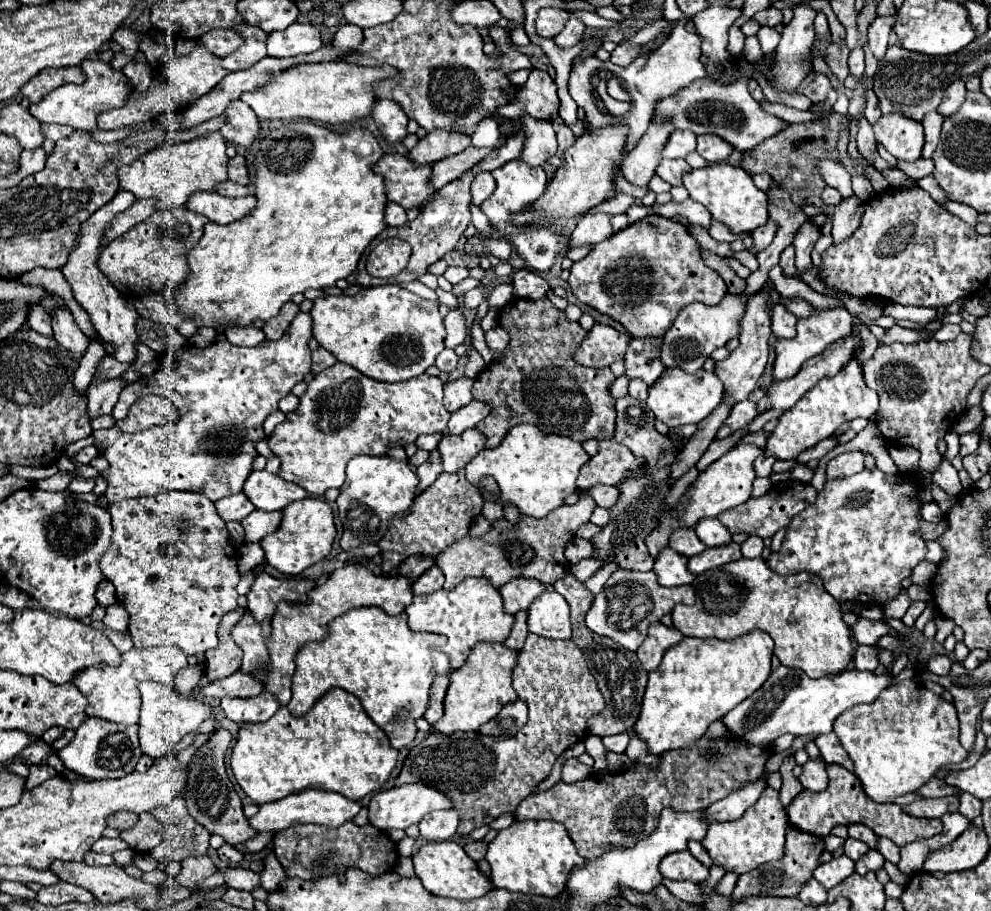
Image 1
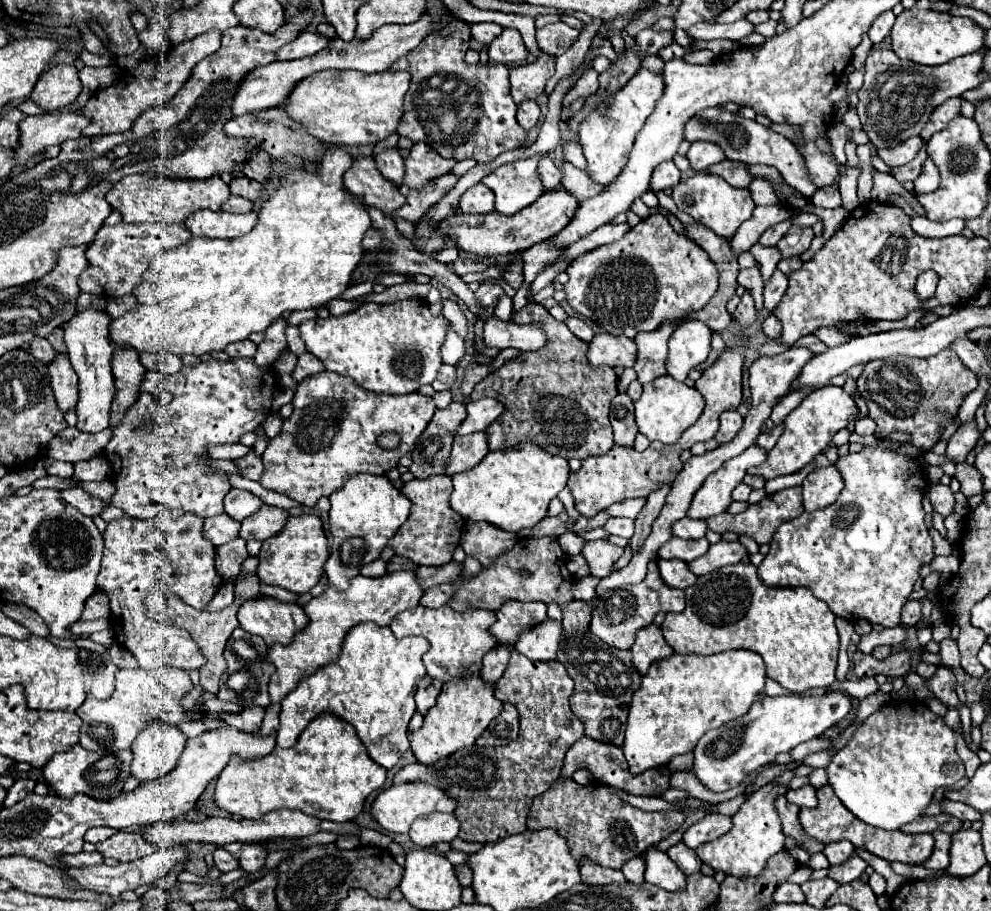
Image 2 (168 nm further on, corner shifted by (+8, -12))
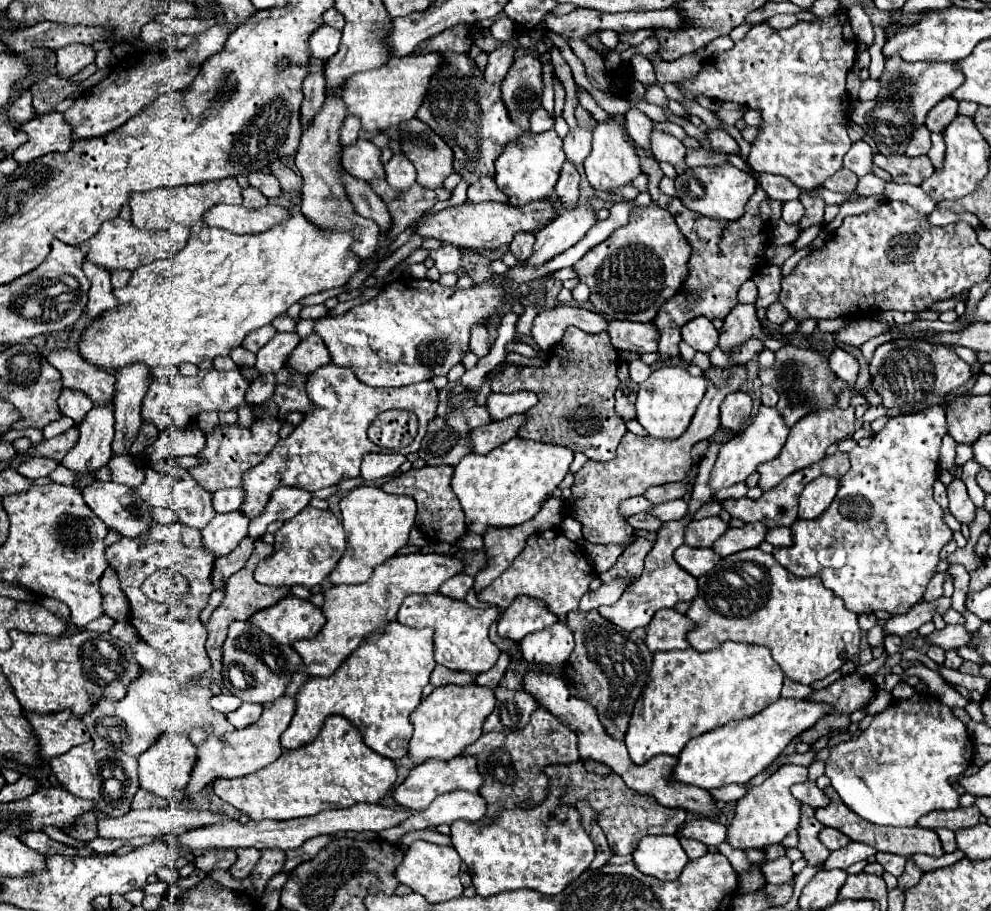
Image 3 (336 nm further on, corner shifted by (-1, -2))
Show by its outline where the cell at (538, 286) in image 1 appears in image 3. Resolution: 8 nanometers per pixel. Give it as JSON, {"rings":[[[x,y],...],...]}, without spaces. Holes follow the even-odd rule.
{"rings":[[[517,233],[509,245],[511,253],[517,257],[519,263],[527,261],[531,257],[533,251],[533,243],[535,243],[535,235],[533,233]]]}

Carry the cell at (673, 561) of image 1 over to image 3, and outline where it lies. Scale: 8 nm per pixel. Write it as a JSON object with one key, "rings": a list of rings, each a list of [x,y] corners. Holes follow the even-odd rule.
{"rings":[[[681,545],[675,551],[675,561],[693,577],[701,577],[707,571],[711,571],[719,559],[719,553],[715,555],[713,549],[695,549],[689,545]]]}

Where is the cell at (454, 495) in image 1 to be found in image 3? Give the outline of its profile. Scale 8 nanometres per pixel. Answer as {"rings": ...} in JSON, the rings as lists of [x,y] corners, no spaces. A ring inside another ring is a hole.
{"rings":[[[425,465],[419,469],[409,469],[407,473],[401,473],[399,477],[393,477],[381,489],[387,493],[403,493],[403,495],[413,497],[417,503],[415,527],[431,539],[455,543],[467,531],[467,527],[465,527],[465,515],[463,515],[463,509],[459,505],[459,499],[449,485],[451,473],[453,473],[453,469],[447,465],[439,465],[439,467]]]}

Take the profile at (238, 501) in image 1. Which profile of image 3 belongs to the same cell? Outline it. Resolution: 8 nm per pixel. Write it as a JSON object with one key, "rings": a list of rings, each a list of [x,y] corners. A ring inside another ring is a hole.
{"rings":[[[239,511],[227,515],[215,515],[215,519],[201,531],[203,547],[217,557],[231,553],[241,539],[245,539],[249,527],[249,519]]]}

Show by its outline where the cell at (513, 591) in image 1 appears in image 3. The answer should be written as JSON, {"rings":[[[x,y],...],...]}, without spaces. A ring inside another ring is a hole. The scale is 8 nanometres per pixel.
{"rings":[[[519,597],[499,619],[499,635],[519,643],[525,635],[547,629],[555,621],[557,617],[551,615],[543,603],[531,597]]]}

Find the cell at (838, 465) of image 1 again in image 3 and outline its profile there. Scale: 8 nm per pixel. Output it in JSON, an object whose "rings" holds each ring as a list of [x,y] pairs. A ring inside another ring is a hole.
{"rings":[[[819,477],[813,479],[799,497],[799,519],[817,519],[837,495],[839,479],[835,477]]]}

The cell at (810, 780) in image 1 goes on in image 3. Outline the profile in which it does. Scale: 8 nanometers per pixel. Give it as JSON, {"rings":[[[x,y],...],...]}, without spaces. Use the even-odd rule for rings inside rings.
{"rings":[[[813,781],[793,785],[793,787],[791,787],[791,793],[795,795],[795,799],[799,799],[801,803],[805,803],[805,805],[809,805],[809,807],[813,807],[813,809],[827,807],[827,803],[829,803],[829,799],[825,797],[825,793],[823,793]]]}

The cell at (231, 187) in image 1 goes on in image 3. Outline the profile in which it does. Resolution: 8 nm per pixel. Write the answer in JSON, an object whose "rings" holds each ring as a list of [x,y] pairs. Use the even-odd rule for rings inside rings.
{"rings":[[[245,187],[243,189],[243,205],[245,207],[249,207],[249,209],[259,209],[259,207],[263,207],[263,205],[267,205],[269,203],[269,199],[263,195],[263,193],[259,193],[255,187]]]}

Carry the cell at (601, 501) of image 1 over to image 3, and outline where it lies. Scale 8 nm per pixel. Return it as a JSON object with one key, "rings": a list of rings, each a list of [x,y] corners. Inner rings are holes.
{"rings":[[[691,467],[687,477],[679,483],[671,483],[671,485],[663,485],[663,487],[651,487],[651,491],[647,491],[647,499],[651,503],[667,503],[667,501],[673,501],[673,499],[683,499],[687,495],[687,485],[695,481],[695,475],[697,469]]]}

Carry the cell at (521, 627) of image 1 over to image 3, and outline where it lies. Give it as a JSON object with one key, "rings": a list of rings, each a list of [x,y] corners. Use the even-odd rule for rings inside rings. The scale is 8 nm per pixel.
{"rings":[[[501,653],[501,657],[497,659],[497,663],[495,663],[489,671],[485,671],[485,673],[479,673],[479,675],[477,675],[475,683],[477,683],[477,685],[481,685],[481,687],[495,689],[495,687],[499,685],[499,681],[503,679],[503,675],[505,675],[507,667],[509,667],[509,659],[507,659],[507,655],[505,655],[505,653]]]}

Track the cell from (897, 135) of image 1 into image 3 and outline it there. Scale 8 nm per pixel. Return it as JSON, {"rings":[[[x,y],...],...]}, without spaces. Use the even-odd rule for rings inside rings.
{"rings":[[[921,125],[915,133],[913,133],[913,139],[909,141],[909,147],[907,147],[907,157],[919,157],[919,155],[927,155],[931,149],[931,139],[929,139],[929,131],[925,125]]]}

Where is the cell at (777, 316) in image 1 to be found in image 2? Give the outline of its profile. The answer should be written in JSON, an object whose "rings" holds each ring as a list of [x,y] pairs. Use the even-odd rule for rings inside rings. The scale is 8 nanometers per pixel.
{"rings":[[[770,315],[770,317],[762,323],[762,327],[764,327],[764,333],[766,333],[768,339],[776,339],[776,337],[782,335],[782,325],[780,325],[780,321],[778,321],[774,315]]]}

